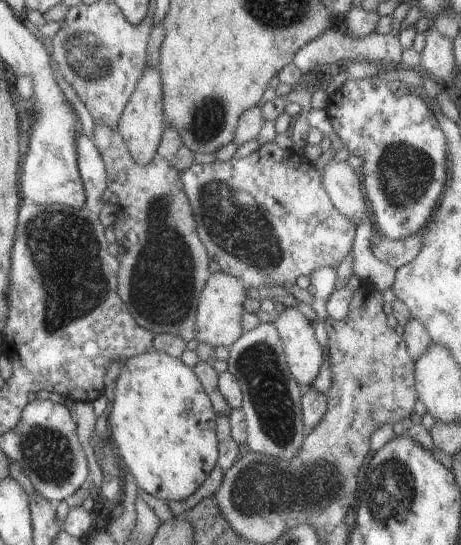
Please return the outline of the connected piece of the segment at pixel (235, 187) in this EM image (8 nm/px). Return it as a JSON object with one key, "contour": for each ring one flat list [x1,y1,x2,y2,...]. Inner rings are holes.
{"contour":[[272,142,262,143,256,150,253,150,250,154,240,157,239,159,230,158,227,161,214,160,213,162,203,164,192,163,180,172,179,175,194,215,198,238,204,245,209,260,214,260,214,262,220,266,220,271,240,279,247,287,252,287,253,289,261,289,262,287,269,287,270,285,290,287,294,284,294,280,296,280,298,276,309,276,314,269,328,267,335,270,342,258,344,258,348,252,351,252,356,227,348,218,344,218,344,216,334,208,332,201,324,190,321,175,316,172,313,164,292,148,282,149]]}

